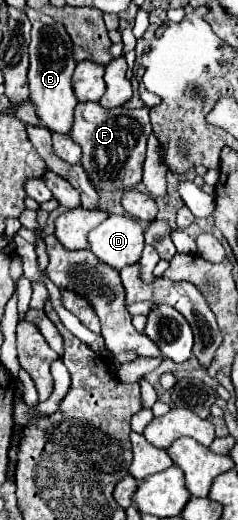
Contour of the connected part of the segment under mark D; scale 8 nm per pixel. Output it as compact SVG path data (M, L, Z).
M109 216L87 234L87 242L89 250L115 270L137 264L145 246L143 228L127 216Z

